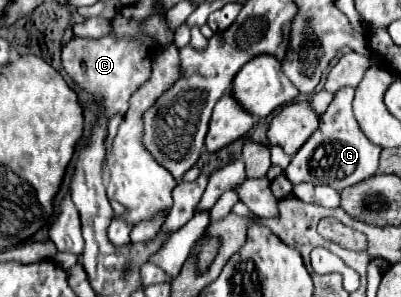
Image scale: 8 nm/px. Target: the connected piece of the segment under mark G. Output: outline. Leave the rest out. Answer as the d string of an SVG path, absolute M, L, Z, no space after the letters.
M344 87L336 91L336 97L328 105L328 109L320 115L318 131L304 143L304 147L292 157L290 165L286 167L286 177L292 181L292 185L300 181L310 181L318 185L334 187L336 191L356 185L368 177L372 177L378 169L380 161L380 147L366 139L366 135L360 131L354 115L352 115L352 97L354 89Z

